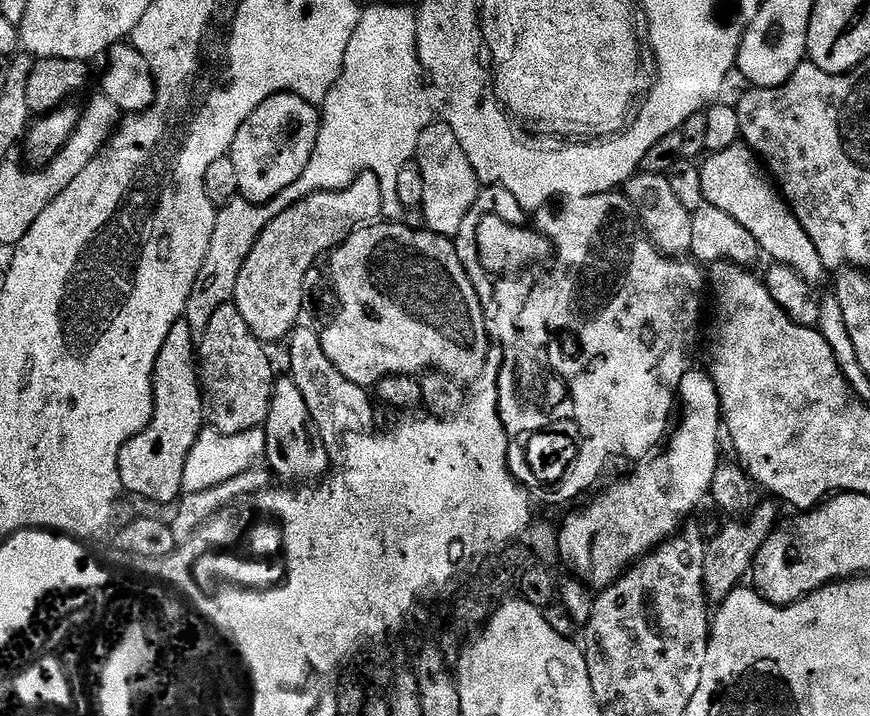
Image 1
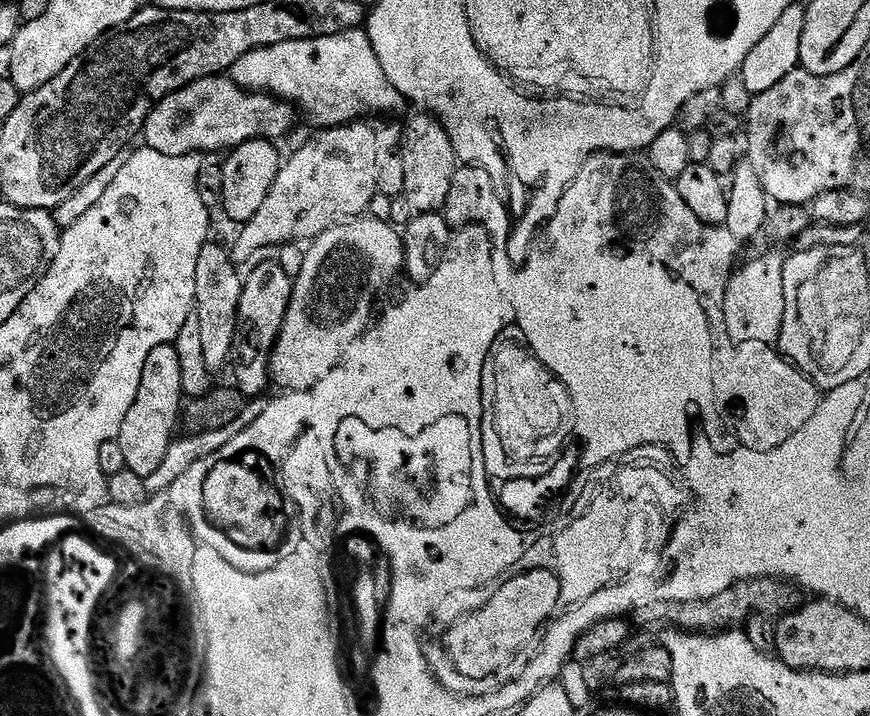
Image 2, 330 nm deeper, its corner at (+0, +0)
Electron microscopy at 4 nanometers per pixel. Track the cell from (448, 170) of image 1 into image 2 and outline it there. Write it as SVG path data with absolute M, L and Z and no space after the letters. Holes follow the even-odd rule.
M413 111L413 116L404 124L404 165L406 166L406 186L404 199L412 207L413 213L440 212L449 197L450 182L458 167L456 151L450 142L450 134L440 125L435 116L423 111Z

